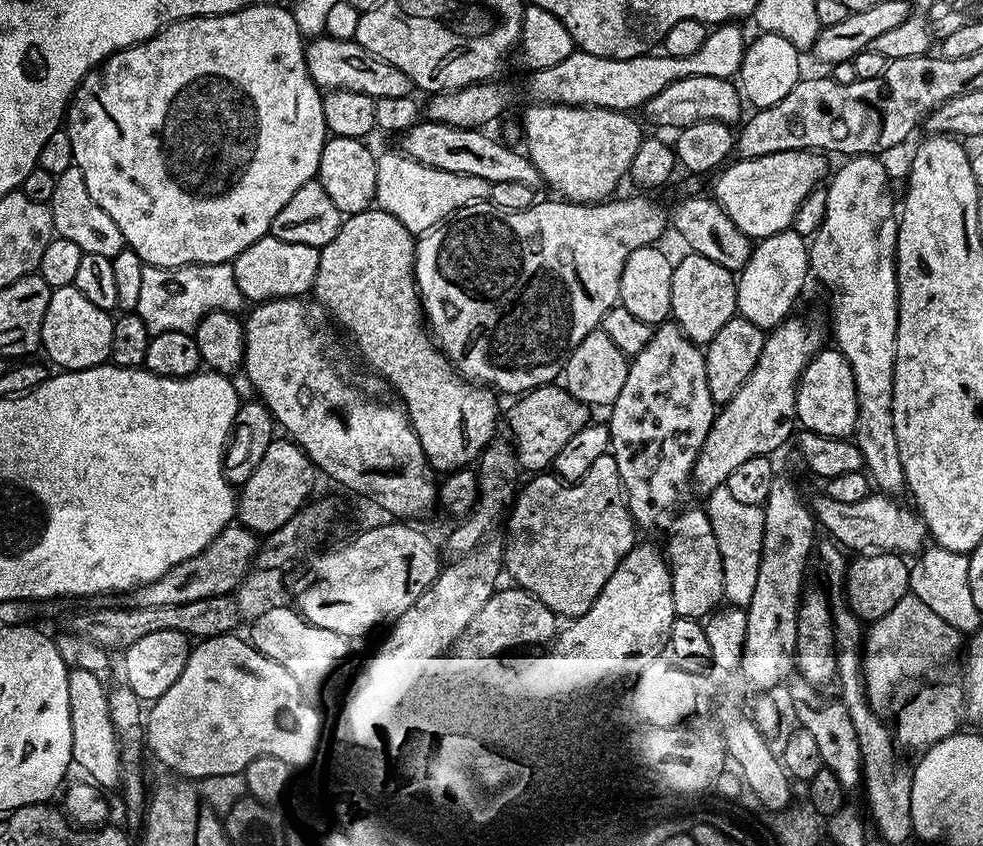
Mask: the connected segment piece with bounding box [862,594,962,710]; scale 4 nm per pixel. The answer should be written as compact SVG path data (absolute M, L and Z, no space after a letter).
M911 594L902 597L894 610L871 621L862 636L862 675L868 703L876 710L886 707L899 684L926 675L931 668L946 663L959 648L961 651L959 630L934 614L920 598Z

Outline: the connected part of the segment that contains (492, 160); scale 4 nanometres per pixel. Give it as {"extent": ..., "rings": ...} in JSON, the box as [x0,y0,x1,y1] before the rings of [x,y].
{"extent":[399,118,541,186],"rings":[[[427,118],[420,119],[414,126],[410,126],[399,133],[399,151],[405,156],[433,167],[434,170],[452,171],[458,175],[474,175],[482,178],[490,185],[498,182],[526,182],[536,186],[541,183],[540,171],[523,151],[515,152],[515,147],[509,146],[503,139],[495,140],[487,136],[487,131],[477,128],[459,128],[443,124]]]}

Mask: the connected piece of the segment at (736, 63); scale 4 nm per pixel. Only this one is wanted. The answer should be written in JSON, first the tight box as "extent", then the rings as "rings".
{"extent":[528,22,746,111],"rings":[[[729,22],[715,27],[695,54],[670,56],[641,54],[614,59],[592,55],[580,49],[573,50],[569,57],[552,67],[537,69],[528,84],[532,97],[541,103],[568,104],[576,107],[595,107],[616,111],[633,111],[656,97],[665,86],[688,76],[722,77],[729,79],[739,73],[744,60],[746,39],[739,25]]]}

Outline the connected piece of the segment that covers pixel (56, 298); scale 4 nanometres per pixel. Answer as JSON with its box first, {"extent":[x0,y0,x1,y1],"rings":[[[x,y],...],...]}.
{"extent":[42,287,112,372],"rings":[[[76,287],[53,288],[46,314],[42,318],[42,352],[49,356],[47,359],[53,365],[57,364],[57,369],[69,372],[107,364],[112,355],[112,321],[109,312],[94,306],[94,302],[87,300]]]}

